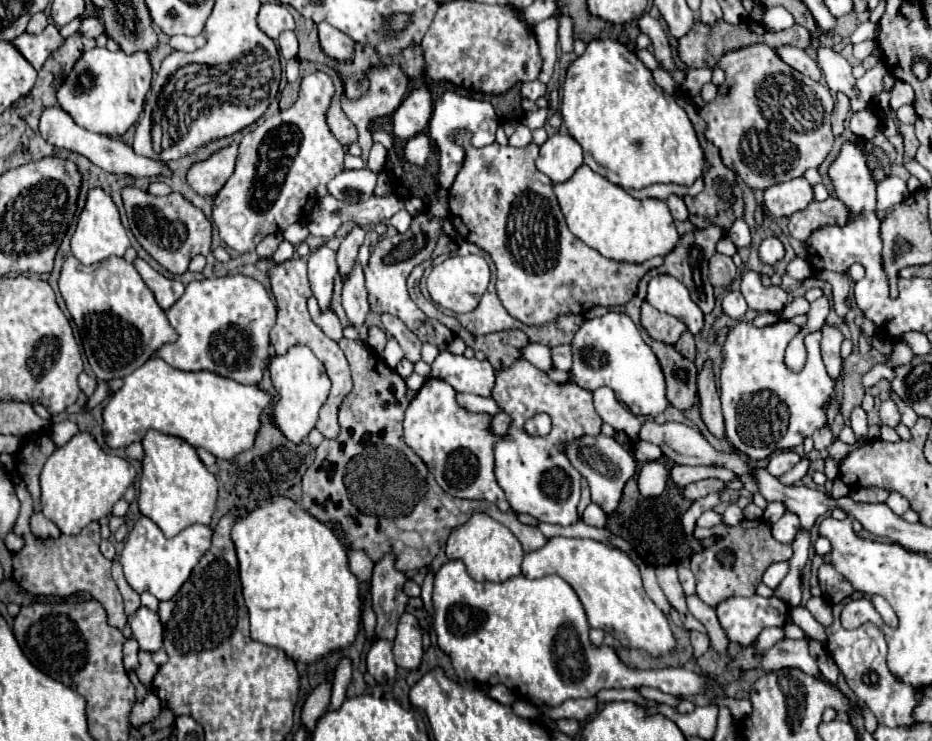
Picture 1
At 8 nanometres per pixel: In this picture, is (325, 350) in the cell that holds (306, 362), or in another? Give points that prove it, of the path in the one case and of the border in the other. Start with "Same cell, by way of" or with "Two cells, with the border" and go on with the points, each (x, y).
Two cells, with the border (273, 354), (281, 356), (286, 354), (292, 346), (304, 345), (310, 348), (326, 367), (331, 388), (326, 403), (320, 408), (319, 418), (315, 427)

